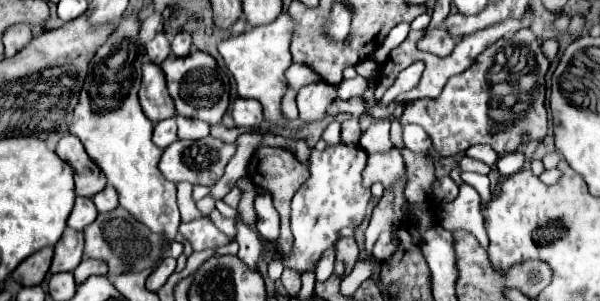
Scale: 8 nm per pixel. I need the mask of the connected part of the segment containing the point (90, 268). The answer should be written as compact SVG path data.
M84 259L76 269L74 269L74 277L76 283L84 283L88 277L92 275L108 275L108 267L102 261L94 261L94 259Z

